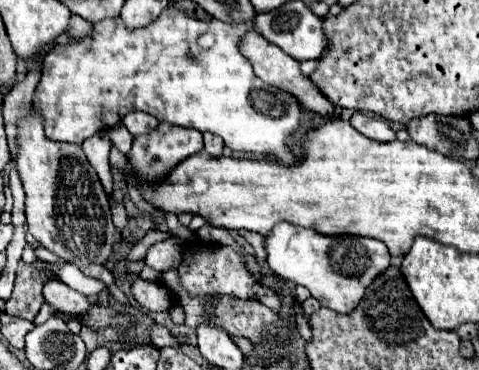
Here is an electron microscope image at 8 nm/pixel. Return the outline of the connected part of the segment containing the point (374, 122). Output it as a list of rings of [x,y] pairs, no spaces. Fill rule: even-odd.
[[[354,112],[350,118],[350,124],[364,134],[366,138],[372,138],[376,142],[392,142],[396,140],[396,132],[390,128],[390,124],[378,116],[368,116],[362,112]]]

